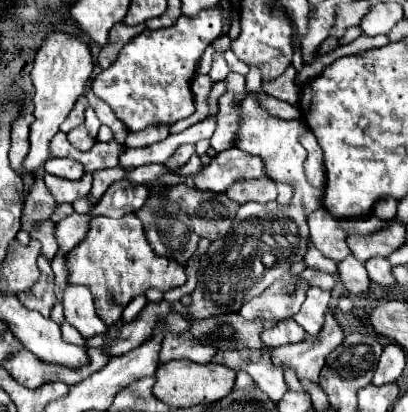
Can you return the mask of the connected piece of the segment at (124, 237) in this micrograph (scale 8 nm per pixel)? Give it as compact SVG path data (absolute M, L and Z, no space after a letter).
M133 213L119 219L93 217L83 243L67 253L65 261L69 269L69 283L91 289L99 317L109 325L117 323L127 303L137 295L145 295L147 289L169 291L185 283L185 267L167 257L157 257L151 251L143 225Z

